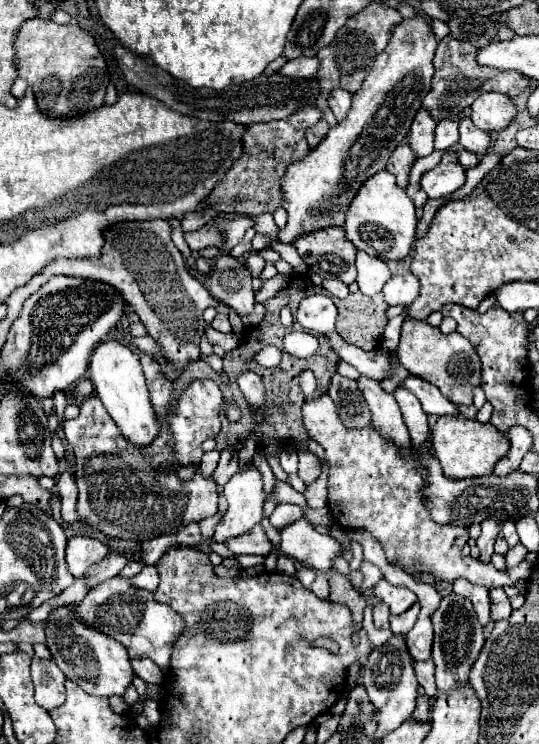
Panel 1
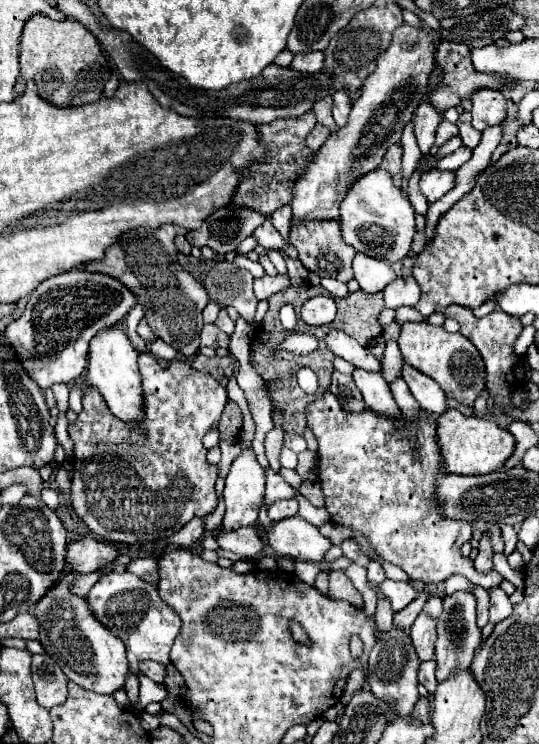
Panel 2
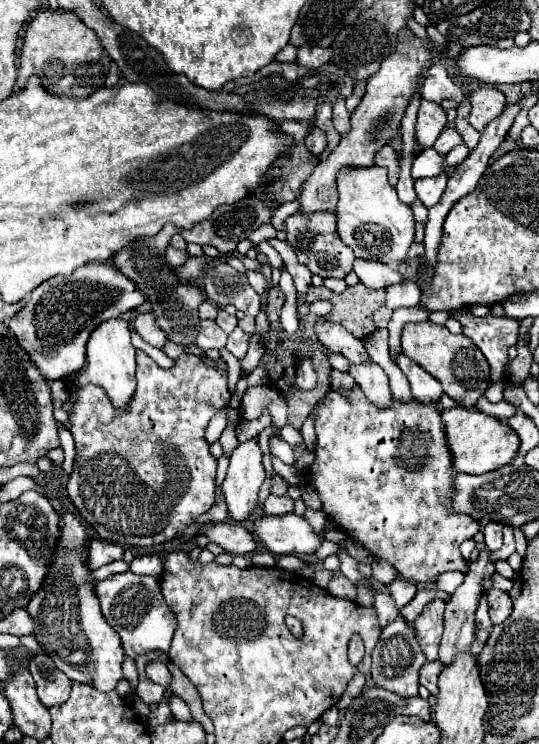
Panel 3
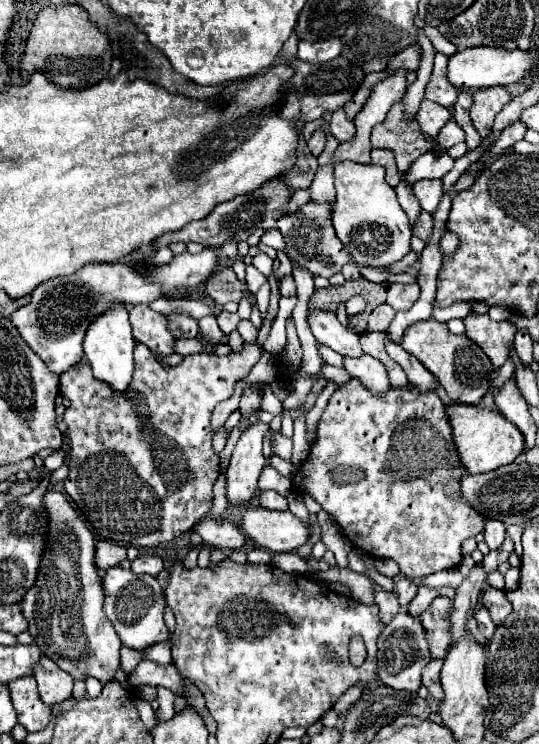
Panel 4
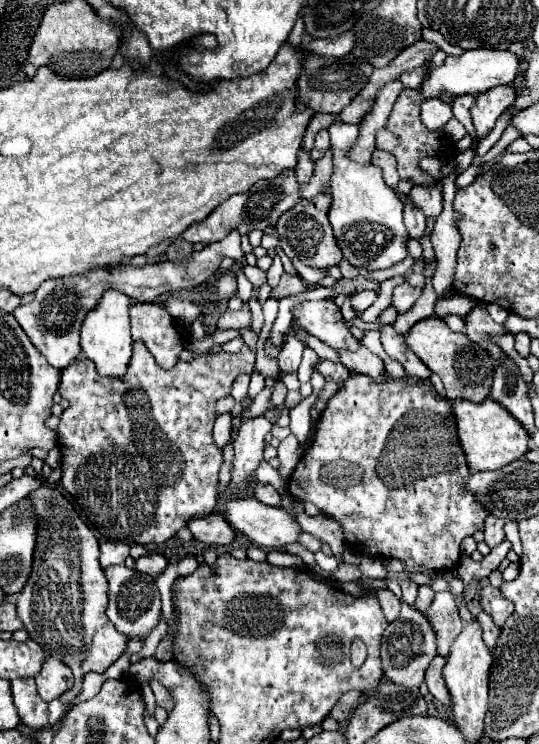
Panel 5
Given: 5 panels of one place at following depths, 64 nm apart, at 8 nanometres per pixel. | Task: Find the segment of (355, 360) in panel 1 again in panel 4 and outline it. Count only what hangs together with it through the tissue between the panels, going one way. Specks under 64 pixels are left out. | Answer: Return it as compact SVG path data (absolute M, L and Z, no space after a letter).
M330 310L308 312L308 326L320 344L330 346L338 354L342 354L342 356L360 356L362 354L358 334L348 332L336 318L336 312L330 312Z

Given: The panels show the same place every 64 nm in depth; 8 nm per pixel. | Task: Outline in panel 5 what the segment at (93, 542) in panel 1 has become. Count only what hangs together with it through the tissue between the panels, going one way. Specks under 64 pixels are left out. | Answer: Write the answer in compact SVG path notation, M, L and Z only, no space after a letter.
M104 540L100 544L100 566L108 568L108 566L124 564L124 560L128 558L128 554L130 554L130 546L128 544Z

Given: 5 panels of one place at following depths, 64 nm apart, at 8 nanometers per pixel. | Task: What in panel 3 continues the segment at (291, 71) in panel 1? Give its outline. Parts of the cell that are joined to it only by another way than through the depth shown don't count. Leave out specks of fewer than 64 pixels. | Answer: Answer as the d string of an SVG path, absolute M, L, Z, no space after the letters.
M304 46L304 48L298 48L298 50L300 52L298 52L296 62L306 66L306 68L318 68L318 66L330 62L330 58L332 58L332 46L328 46L328 48L320 48L320 46L308 48L308 46Z

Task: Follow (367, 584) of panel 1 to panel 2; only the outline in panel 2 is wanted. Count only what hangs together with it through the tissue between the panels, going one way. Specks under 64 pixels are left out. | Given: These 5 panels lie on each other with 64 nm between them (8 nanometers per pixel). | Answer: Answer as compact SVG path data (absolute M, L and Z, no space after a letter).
M372 560L372 562L368 564L368 582L372 582L372 584L382 584L384 578L386 578L386 574L384 574L382 564L376 562L376 560Z

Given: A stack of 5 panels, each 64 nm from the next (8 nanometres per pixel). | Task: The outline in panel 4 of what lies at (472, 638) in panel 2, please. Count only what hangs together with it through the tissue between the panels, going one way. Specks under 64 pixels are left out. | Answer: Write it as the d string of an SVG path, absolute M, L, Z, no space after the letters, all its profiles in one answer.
M474 568L468 576L468 580L464 580L460 586L458 586L458 592L454 596L454 606L452 606L452 642L456 642L460 636L466 634L466 618L468 614L474 610L476 602L478 602L478 596L480 592L484 590L484 584L486 584L486 574L484 570L480 568Z

